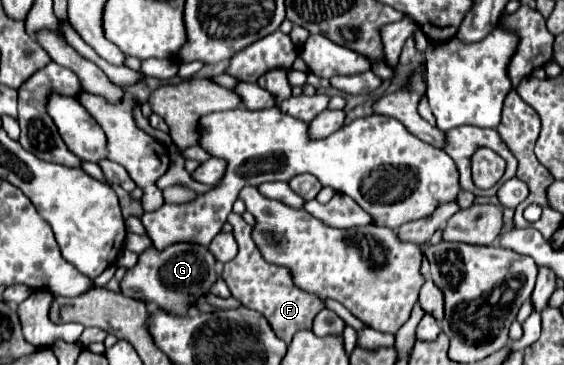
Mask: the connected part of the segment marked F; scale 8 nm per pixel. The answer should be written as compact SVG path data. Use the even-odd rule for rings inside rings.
M232 211L228 215L228 223L232 225L232 233L238 243L238 255L224 265L222 279L226 281L232 297L238 299L242 305L260 311L268 319L276 337L286 343L290 343L298 331L312 329L312 321L318 315L318 311L324 309L324 305L320 305L320 301L316 301L316 297L312 297L310 293L296 289L296 285L292 285L292 279L288 277L288 269L266 263L260 257L260 251L256 249L250 237L252 227L248 227L248 223L238 213Z

